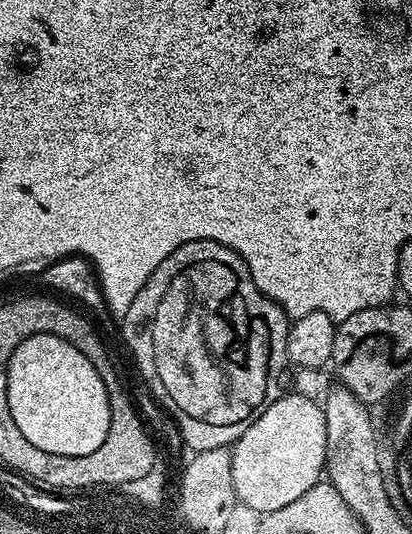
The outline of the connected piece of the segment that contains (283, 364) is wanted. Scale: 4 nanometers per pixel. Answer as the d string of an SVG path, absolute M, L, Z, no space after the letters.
M202 239L201 241L189 241L185 245L173 249L173 253L169 253L169 257L165 257L165 261L161 261L161 265L157 265L157 269L153 269L149 281L145 281L145 285L141 285L139 299L133 301L131 315L127 315L126 325L122 326L127 331L127 338L122 342L125 344L127 340L131 339L131 342L125 345L126 350L135 358L135 363L139 366L144 381L147 382L146 390L154 396L155 402L167 415L171 414L175 418L173 423L182 439L182 446L187 451L191 450L191 453L202 453L230 448L242 437L245 429L249 429L249 425L253 425L253 421L257 421L257 417L261 417L261 413L265 413L265 409L269 409L269 405L273 405L273 401L277 401L285 394L283 382L287 379L287 367L289 368L288 326L289 316L279 308L277 303L269 297L265 297L261 293L261 289L257 289L247 268L247 262L233 249L212 239Z

